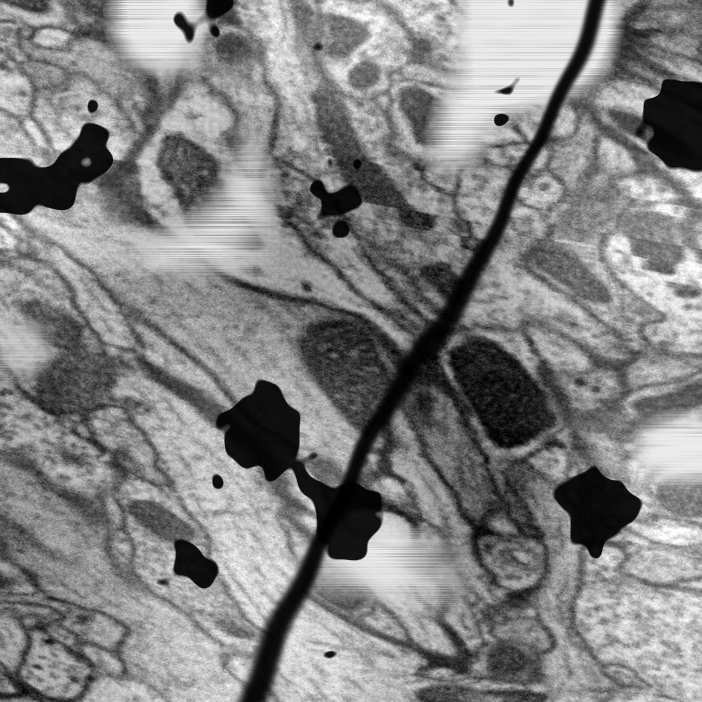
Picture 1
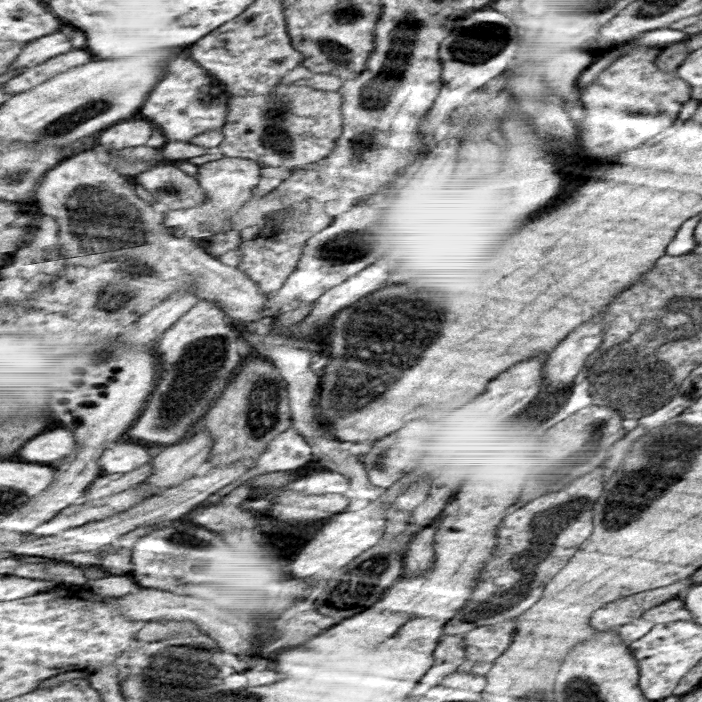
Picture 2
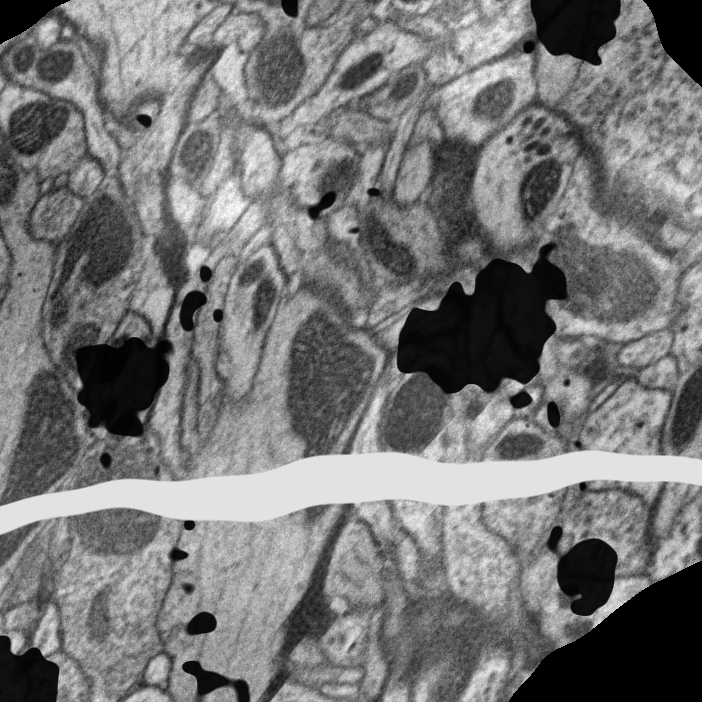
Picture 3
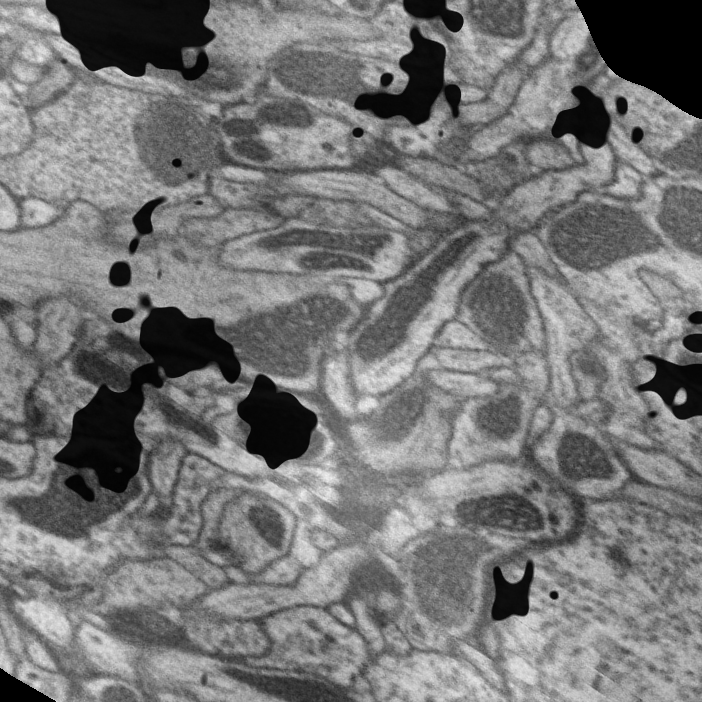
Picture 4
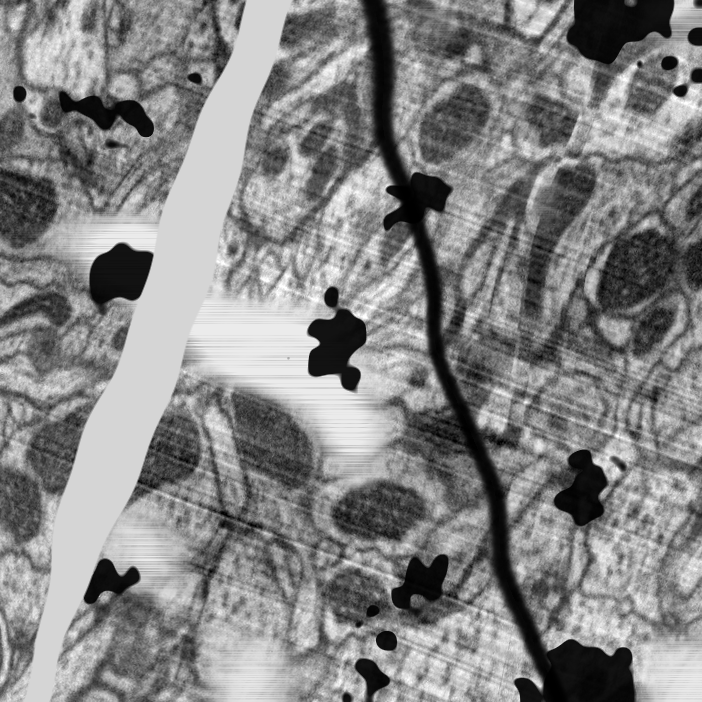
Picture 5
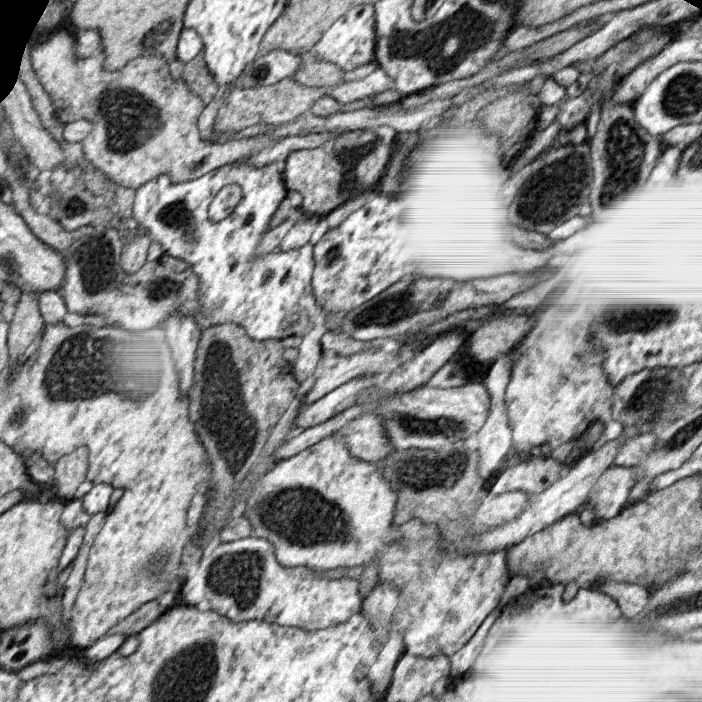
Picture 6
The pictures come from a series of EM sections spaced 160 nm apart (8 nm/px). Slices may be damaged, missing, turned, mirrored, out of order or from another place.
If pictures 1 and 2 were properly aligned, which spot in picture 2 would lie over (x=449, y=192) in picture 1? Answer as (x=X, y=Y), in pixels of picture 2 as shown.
(x=266, y=185)

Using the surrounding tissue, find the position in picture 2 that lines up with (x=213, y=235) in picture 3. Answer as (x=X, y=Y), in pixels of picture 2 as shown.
(x=395, y=516)

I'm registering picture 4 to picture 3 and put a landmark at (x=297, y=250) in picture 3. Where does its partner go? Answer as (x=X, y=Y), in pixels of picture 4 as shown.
(x=425, y=284)

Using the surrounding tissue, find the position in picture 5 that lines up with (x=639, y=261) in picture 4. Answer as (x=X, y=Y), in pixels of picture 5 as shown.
(x=140, y=505)

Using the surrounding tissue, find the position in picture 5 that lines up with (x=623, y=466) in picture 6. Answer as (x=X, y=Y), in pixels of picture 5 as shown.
(x=633, y=347)

